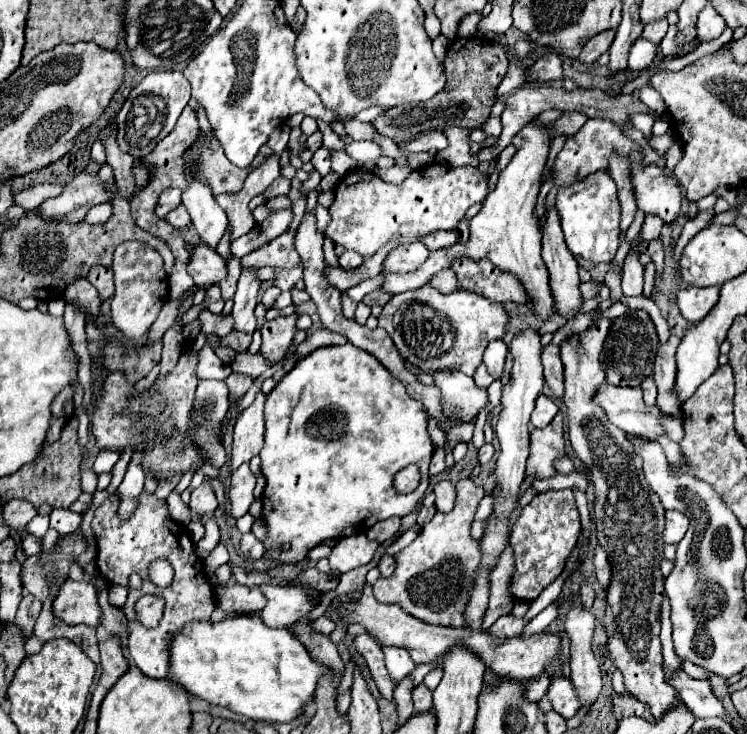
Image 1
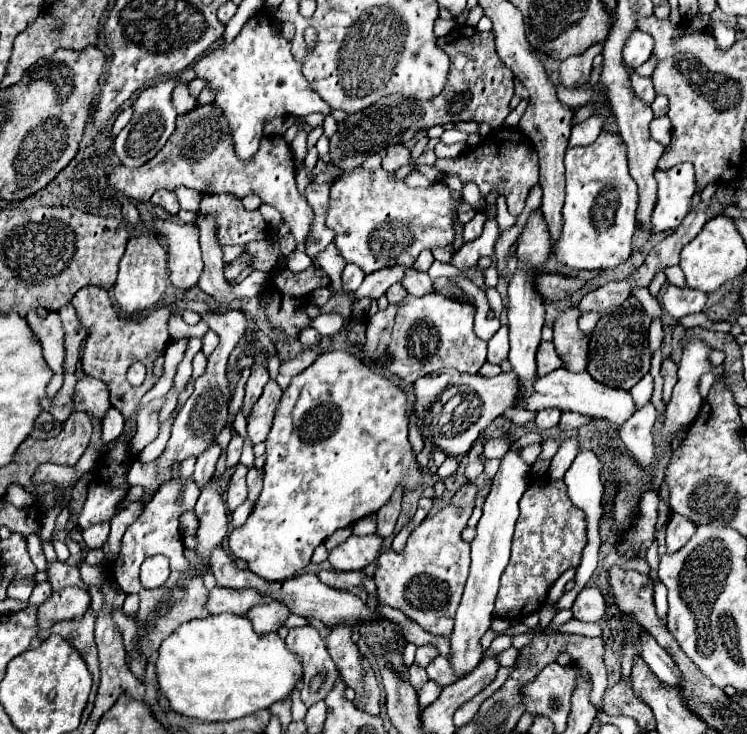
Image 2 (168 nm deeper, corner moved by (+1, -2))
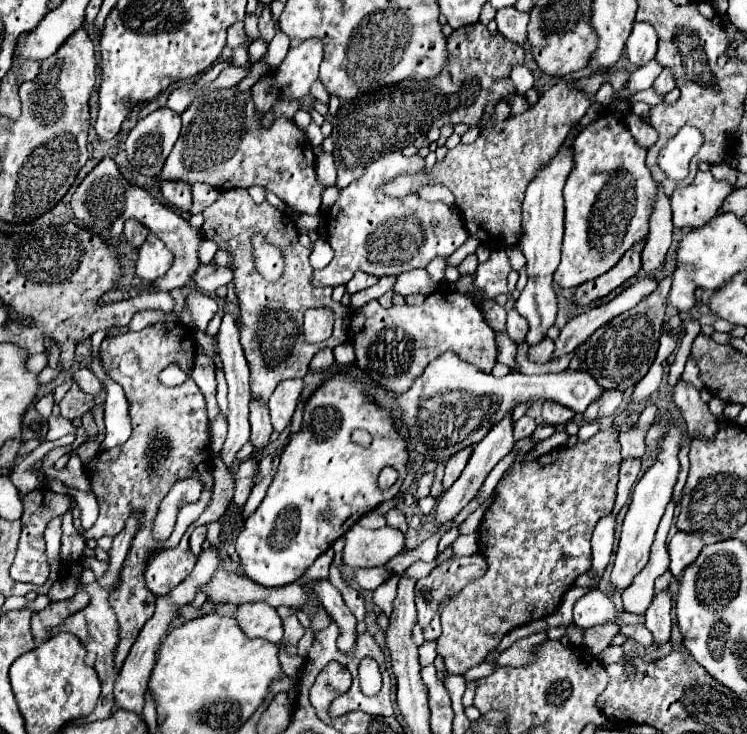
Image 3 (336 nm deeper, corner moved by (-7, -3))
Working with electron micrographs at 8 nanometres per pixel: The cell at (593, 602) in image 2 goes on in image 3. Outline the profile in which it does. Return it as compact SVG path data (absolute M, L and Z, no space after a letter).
M590 589L574 605L574 623L582 629L588 629L594 625L604 625L604 623L640 625L640 621L644 621L644 617L632 615L626 611L616 611L612 599L600 589Z

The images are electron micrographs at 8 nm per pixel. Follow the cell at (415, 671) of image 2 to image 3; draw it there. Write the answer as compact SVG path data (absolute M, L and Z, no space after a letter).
M426 641L420 647L420 665L428 667L428 665L434 663L434 659L436 659L436 643L434 641Z

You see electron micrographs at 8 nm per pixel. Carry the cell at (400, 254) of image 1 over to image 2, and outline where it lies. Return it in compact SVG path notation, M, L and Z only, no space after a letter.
M390 266L390 268L376 270L372 274L366 274L364 282L354 292L356 300L360 300L360 298L380 298L382 294L386 294L386 290L392 284L396 284L396 282L400 282L400 278L404 278L404 272L406 272L404 266Z

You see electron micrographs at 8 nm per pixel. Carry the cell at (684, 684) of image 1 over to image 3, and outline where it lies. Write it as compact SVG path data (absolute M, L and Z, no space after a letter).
M664 591L652 599L652 605L646 611L646 627L650 629L654 637L654 647L662 647L670 639L670 627L672 627L672 597L670 591Z

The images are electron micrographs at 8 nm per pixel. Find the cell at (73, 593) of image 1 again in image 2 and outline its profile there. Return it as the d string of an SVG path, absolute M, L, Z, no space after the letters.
M68 586L52 594L42 606L38 606L38 630L48 630L54 622L74 620L84 616L90 606L90 594L82 588Z

